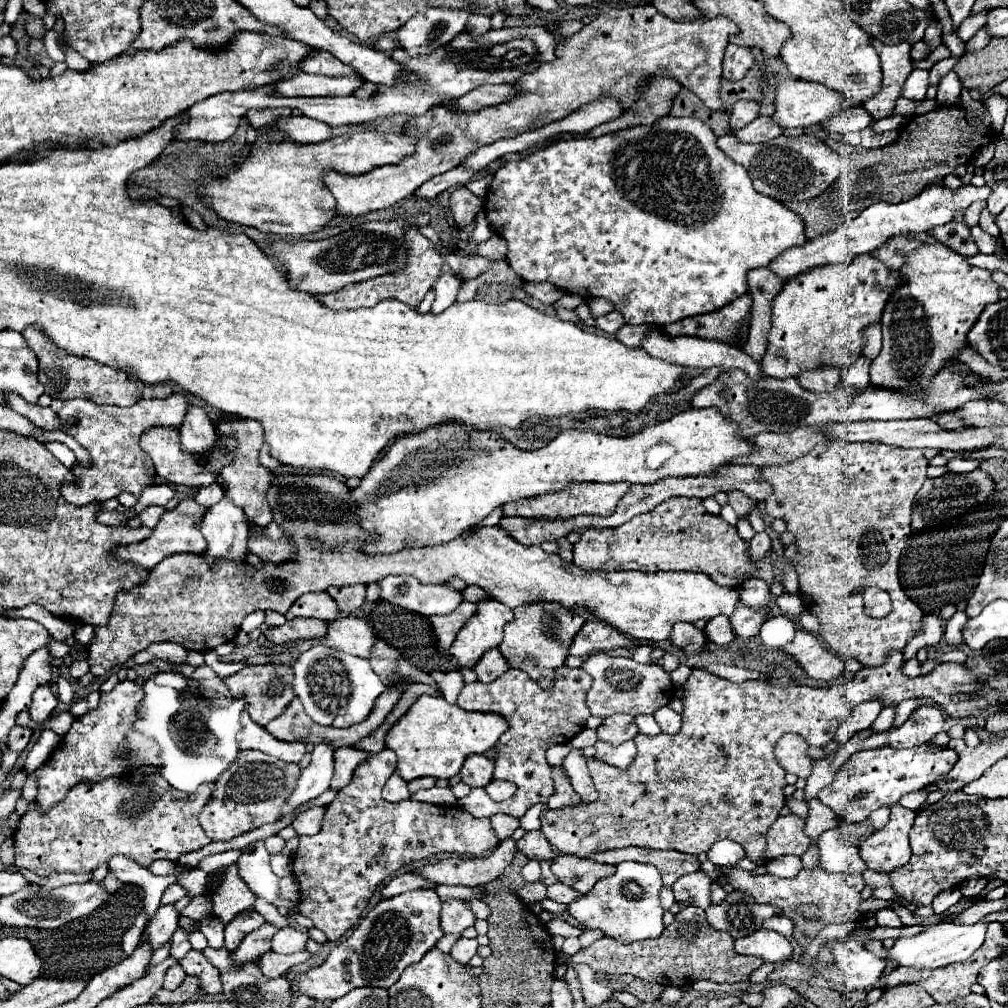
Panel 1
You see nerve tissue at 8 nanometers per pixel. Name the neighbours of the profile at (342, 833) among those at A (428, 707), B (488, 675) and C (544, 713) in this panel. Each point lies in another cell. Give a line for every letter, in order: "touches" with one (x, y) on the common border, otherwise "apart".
A: touches (396, 757)
B: apart
C: touches (471, 813)

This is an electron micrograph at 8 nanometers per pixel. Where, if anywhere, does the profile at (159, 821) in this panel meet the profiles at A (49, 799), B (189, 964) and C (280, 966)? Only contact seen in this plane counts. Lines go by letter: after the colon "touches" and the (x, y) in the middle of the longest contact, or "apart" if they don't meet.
A: touches (78, 784)
B: apart
C: apart

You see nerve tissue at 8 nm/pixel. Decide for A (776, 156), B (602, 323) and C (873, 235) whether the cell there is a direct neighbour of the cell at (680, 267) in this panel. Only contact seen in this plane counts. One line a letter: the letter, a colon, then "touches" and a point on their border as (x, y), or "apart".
A: touches (748, 173)
B: touches (621, 314)
C: touches (785, 249)

